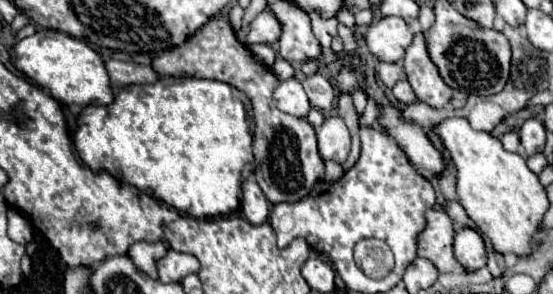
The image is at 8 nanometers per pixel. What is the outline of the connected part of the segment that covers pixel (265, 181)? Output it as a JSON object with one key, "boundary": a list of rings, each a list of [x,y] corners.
{"boundary":[[[211,18],[183,46],[175,46],[165,54],[157,56],[151,66],[159,74],[227,82],[247,94],[247,98],[253,104],[257,122],[253,140],[253,152],[257,162],[255,178],[271,204],[299,202],[299,198],[305,198],[311,192],[311,186],[315,186],[315,182],[323,180],[325,166],[317,150],[317,136],[313,126],[309,124],[307,118],[289,116],[275,106],[273,90],[279,86],[277,76],[271,72],[271,68],[253,58],[247,46],[243,46],[237,40],[227,20]]]}

